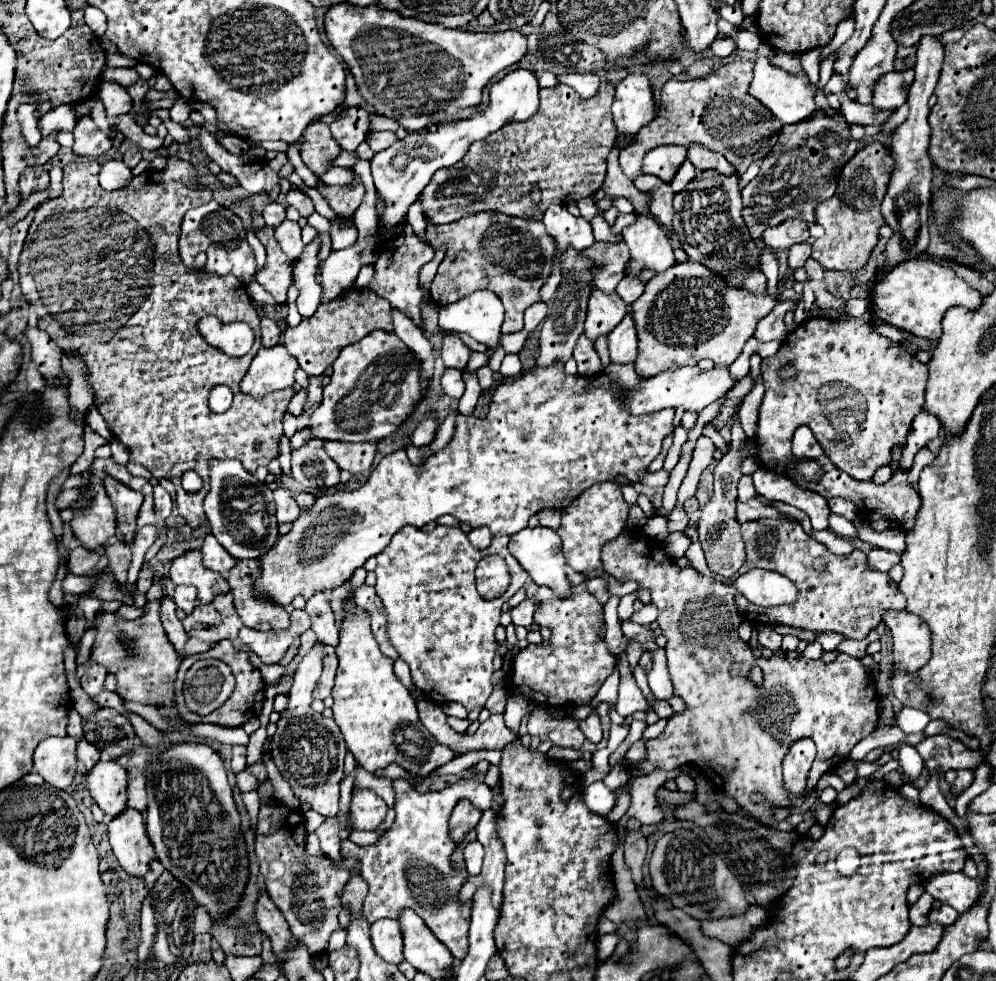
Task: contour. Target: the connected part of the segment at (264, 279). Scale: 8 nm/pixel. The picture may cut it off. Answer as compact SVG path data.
M262 227L256 237L266 247L266 265L256 273L256 281L276 299L276 303L286 301L286 291L292 283L292 259L286 257L274 239L274 229Z

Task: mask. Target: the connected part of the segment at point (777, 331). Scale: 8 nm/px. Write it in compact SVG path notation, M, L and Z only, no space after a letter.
M778 299L772 313L768 313L759 321L754 337L762 343L772 340L784 341L786 339L786 326L782 326L784 313L790 309L796 309L796 305L798 305L798 299Z

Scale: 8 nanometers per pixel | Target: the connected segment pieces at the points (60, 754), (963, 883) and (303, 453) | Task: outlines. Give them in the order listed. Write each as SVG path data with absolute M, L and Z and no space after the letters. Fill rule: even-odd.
M48 737L34 751L34 771L56 789L66 789L76 773L76 737Z
M962 871L940 873L924 883L924 891L928 891L934 899L954 907L958 913L964 913L980 897L980 883L978 879L972 879Z
M310 439L298 449L292 449L292 477L306 489L318 491L340 483L340 469L326 455L320 439Z

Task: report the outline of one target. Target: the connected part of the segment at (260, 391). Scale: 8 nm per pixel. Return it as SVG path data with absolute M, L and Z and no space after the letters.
M282 345L260 347L240 383L240 389L252 397L262 397L266 393L292 387L296 369L298 361Z

